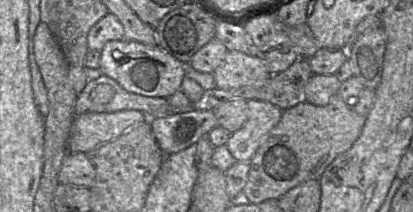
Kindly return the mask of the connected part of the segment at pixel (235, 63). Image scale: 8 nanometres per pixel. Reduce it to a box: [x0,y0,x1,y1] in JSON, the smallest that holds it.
[213,50,270,89]

